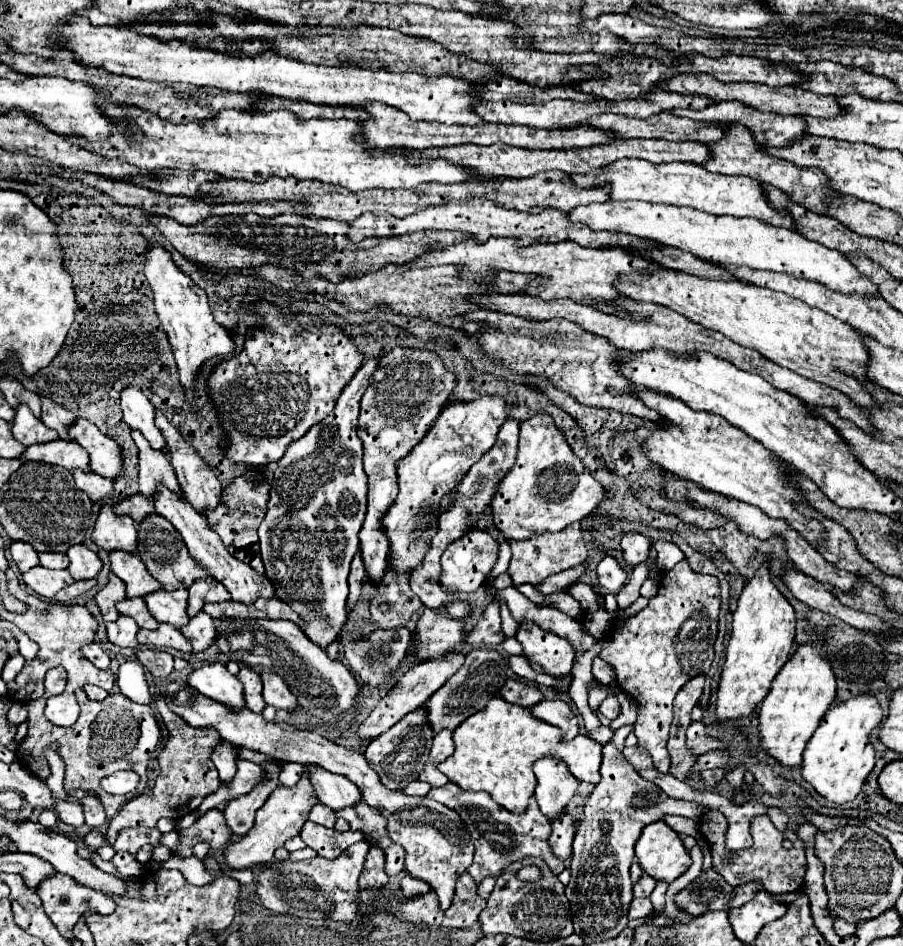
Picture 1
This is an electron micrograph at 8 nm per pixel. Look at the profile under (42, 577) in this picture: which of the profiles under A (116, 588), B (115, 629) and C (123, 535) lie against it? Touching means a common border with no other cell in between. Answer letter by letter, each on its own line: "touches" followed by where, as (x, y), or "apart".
A: apart
B: apart
C: apart

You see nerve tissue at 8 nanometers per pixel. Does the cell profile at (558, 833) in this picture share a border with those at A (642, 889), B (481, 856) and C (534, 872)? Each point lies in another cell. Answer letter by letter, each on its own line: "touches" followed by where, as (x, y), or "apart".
A: apart
B: touches (551, 846)
C: apart

